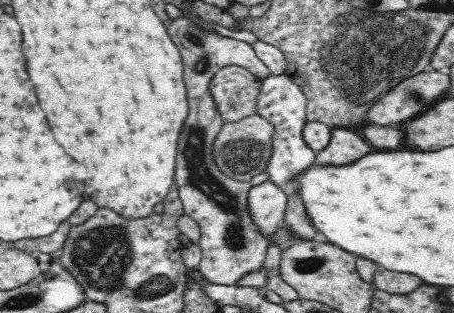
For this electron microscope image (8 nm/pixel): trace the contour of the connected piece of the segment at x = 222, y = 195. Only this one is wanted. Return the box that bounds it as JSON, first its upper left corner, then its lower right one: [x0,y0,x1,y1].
[166,17,291,286]

